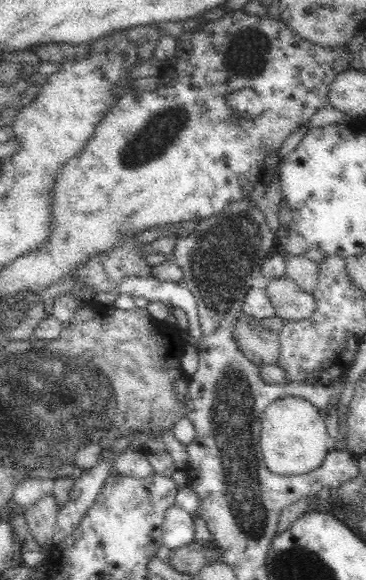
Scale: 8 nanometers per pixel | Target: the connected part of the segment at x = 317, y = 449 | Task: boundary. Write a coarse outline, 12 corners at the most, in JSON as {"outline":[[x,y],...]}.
{"outline":[[302,398],[260,415],[259,443],[276,476],[320,468],[331,451],[324,415]]}

